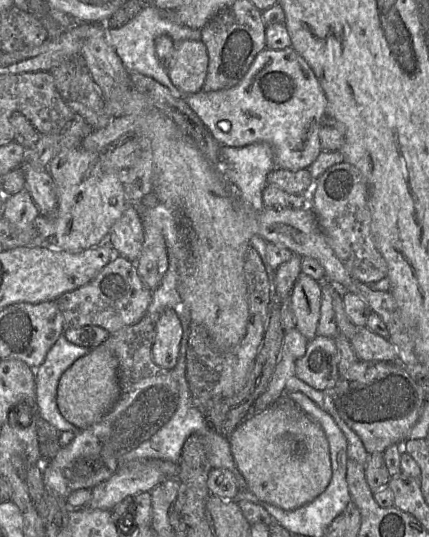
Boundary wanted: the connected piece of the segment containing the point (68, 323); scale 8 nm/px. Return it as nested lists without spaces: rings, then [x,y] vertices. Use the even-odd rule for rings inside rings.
[[[114,256],[89,283],[62,294],[55,302],[64,318],[65,329],[99,326],[111,335],[147,316],[151,295],[142,283],[135,263]]]

